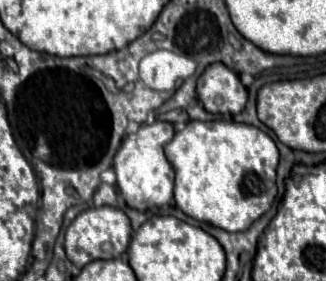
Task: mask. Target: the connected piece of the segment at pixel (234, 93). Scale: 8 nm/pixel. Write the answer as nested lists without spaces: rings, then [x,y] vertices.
[[[212,63],[198,79],[198,99],[210,113],[240,113],[248,101],[248,91],[238,73],[224,63]]]

